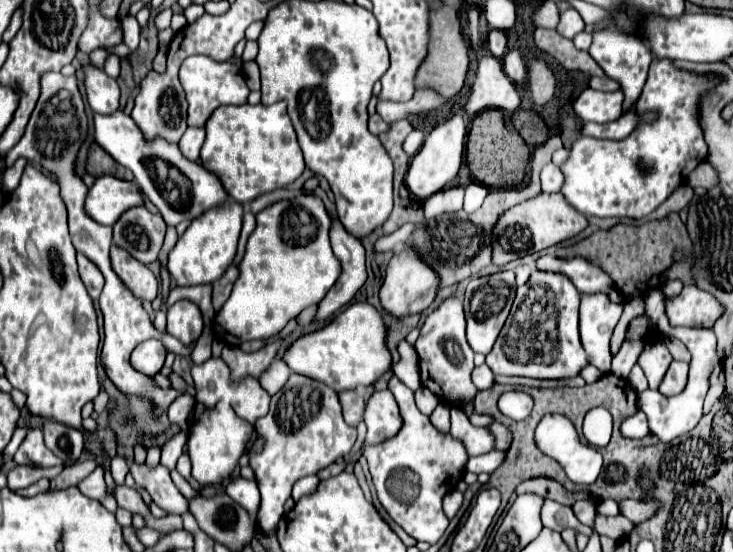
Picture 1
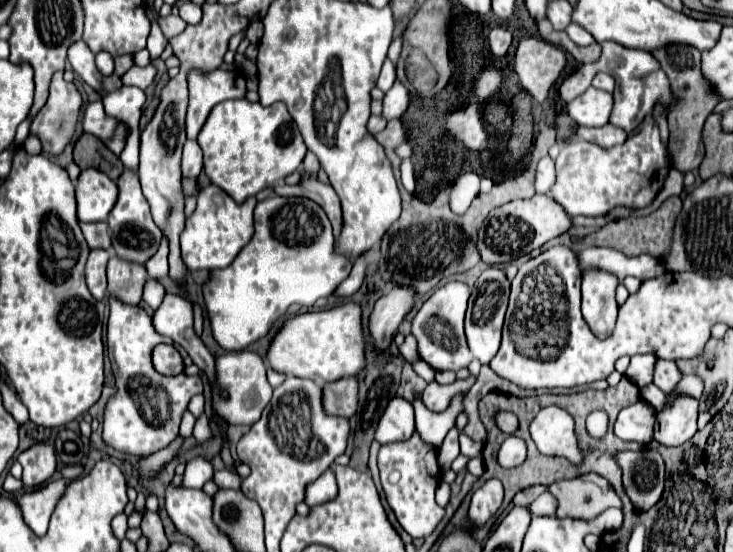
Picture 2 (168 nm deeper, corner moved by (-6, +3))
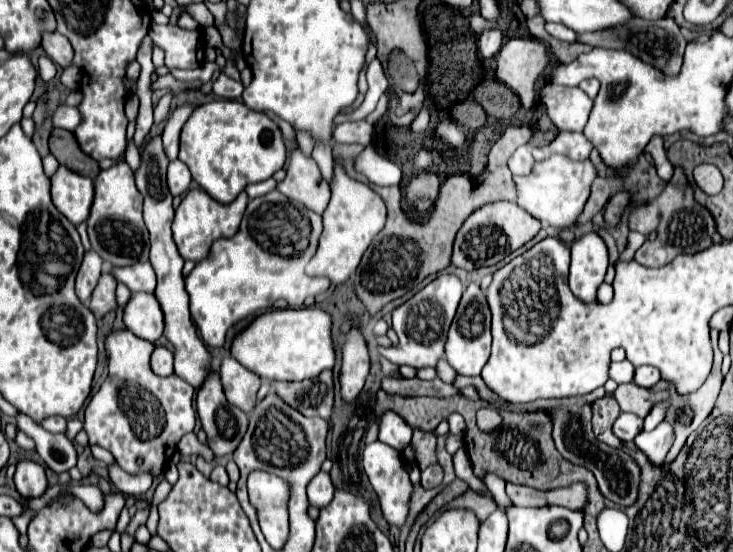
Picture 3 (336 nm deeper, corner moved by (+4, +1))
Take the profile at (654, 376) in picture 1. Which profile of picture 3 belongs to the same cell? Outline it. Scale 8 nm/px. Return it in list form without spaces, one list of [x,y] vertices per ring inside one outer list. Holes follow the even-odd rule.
[[[624,360],[624,362],[610,362],[610,368],[608,368],[608,376],[618,382],[618,384],[624,384],[624,382],[632,382],[634,378],[634,366]]]

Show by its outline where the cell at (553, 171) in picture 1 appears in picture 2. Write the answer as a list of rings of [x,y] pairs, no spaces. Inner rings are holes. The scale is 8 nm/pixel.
[[[550,156],[542,158],[536,172],[536,192],[548,194],[550,186],[554,186],[554,160]]]

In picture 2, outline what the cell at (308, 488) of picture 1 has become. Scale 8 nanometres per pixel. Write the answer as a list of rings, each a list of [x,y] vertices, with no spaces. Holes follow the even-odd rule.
[[[326,470],[326,474],[322,474],[314,482],[310,482],[310,486],[306,486],[306,498],[304,498],[304,502],[308,506],[324,504],[324,502],[332,500],[336,494],[338,494],[336,478],[334,478],[332,470]]]

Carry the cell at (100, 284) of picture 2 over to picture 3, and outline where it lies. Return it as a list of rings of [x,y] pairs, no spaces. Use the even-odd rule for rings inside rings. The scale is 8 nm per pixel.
[[[86,252],[84,256],[84,262],[78,270],[78,276],[76,276],[76,296],[86,304],[92,296],[92,290],[96,288],[98,284],[98,278],[102,276],[102,260],[96,252]]]

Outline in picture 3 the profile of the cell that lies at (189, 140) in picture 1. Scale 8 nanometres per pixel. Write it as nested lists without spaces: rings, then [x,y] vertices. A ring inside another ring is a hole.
[[[180,160],[170,162],[170,166],[168,166],[168,188],[170,188],[172,196],[184,194],[188,190],[190,182],[192,182],[192,176],[188,172],[188,166]]]

